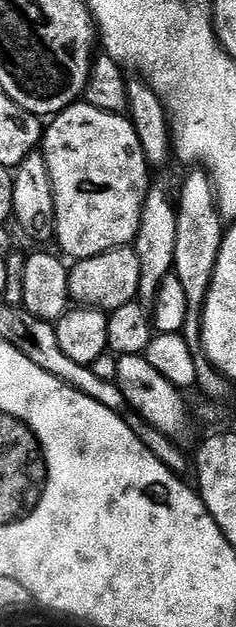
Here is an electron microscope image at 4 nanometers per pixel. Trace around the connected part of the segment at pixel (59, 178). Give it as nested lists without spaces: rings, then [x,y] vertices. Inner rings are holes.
[[[81,100],[50,122],[41,152],[54,188],[56,243],[76,261],[128,247],[140,230],[144,198],[151,187],[151,166],[130,119]]]

